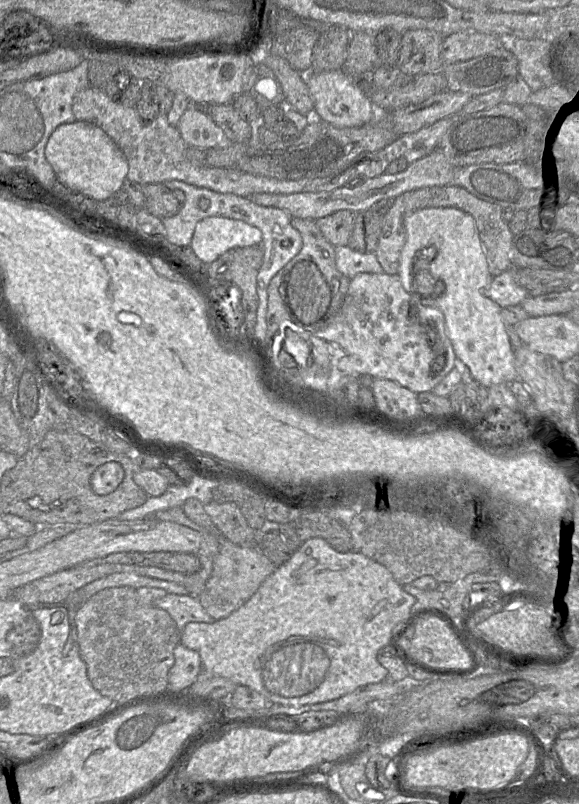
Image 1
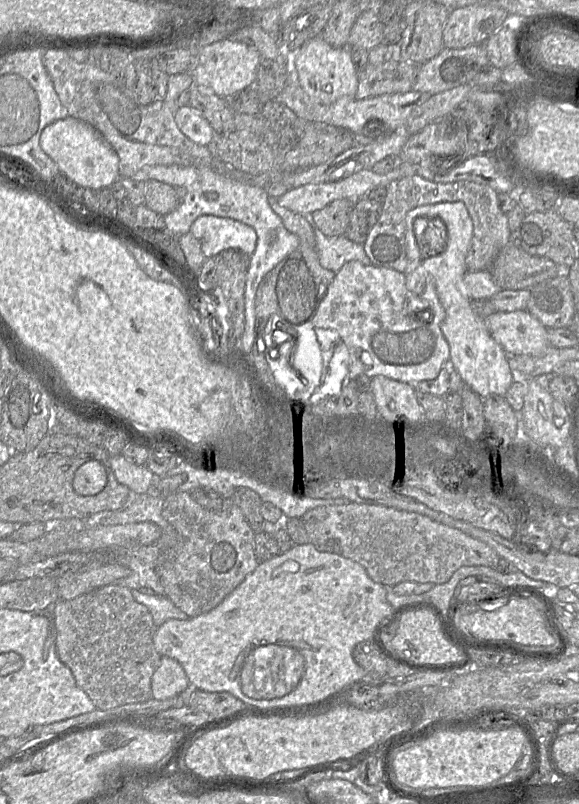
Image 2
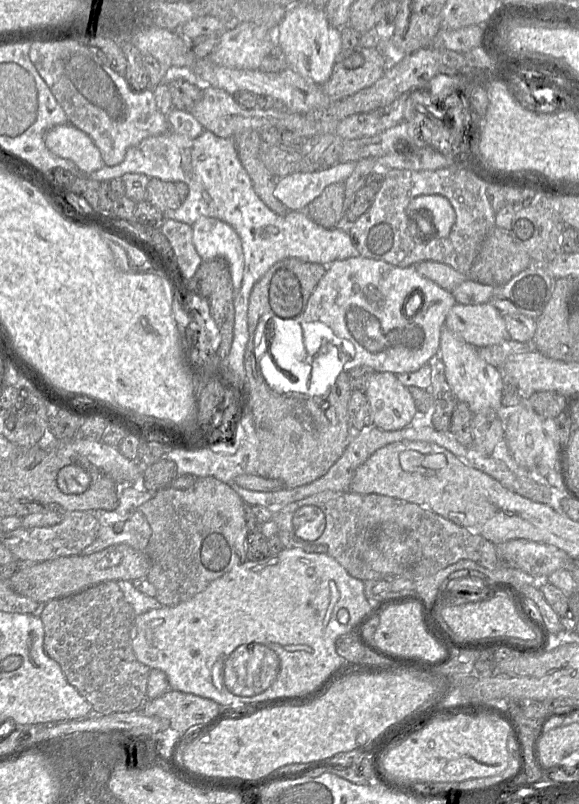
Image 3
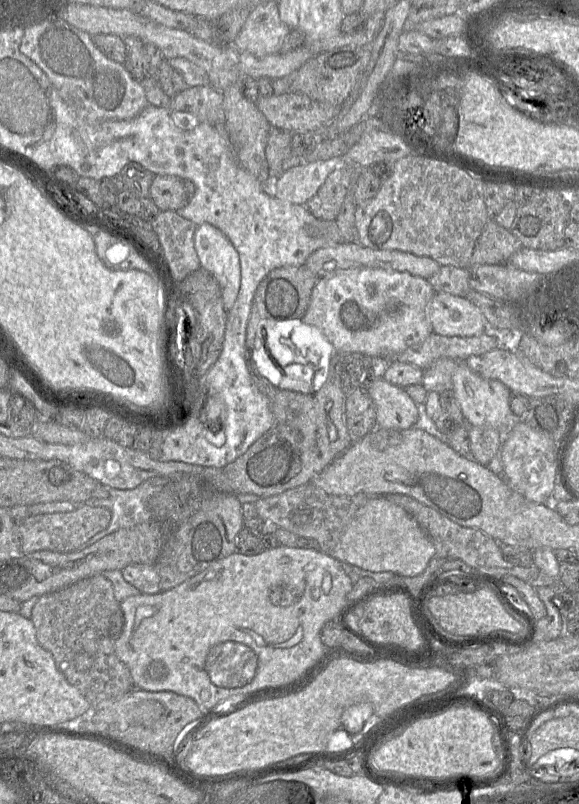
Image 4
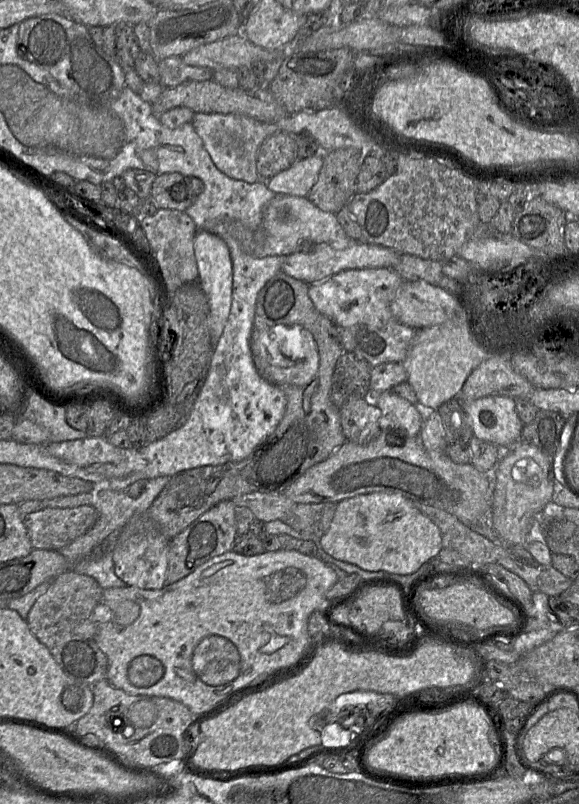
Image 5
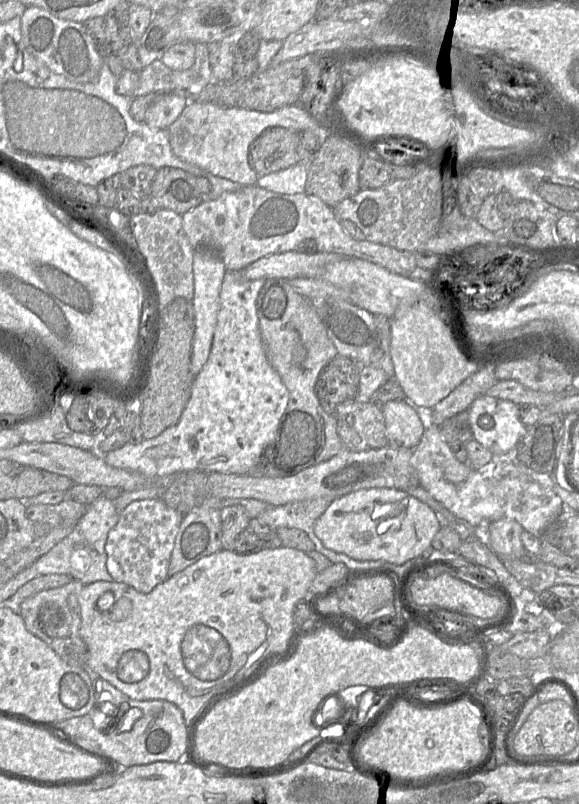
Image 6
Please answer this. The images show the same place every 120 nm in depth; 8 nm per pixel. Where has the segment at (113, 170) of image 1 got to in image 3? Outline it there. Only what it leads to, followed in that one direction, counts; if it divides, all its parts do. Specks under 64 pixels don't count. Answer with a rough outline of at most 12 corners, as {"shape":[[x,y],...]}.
{"shape":[[70,123],[49,129],[44,142],[81,175],[105,166],[92,139]]}

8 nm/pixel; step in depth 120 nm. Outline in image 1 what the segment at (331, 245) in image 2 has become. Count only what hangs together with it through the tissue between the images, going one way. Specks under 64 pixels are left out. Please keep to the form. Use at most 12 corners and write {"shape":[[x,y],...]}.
{"shape":[[335,247],[337,270],[358,273],[383,273],[374,253]]}

